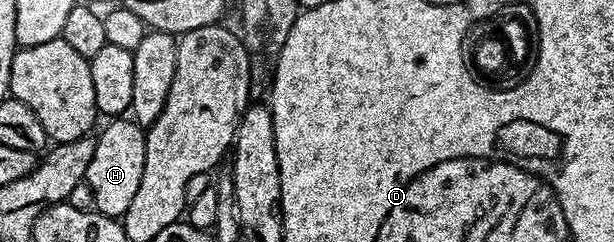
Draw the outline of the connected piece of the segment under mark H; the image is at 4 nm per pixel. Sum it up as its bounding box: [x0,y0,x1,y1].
[84,119,146,219]

